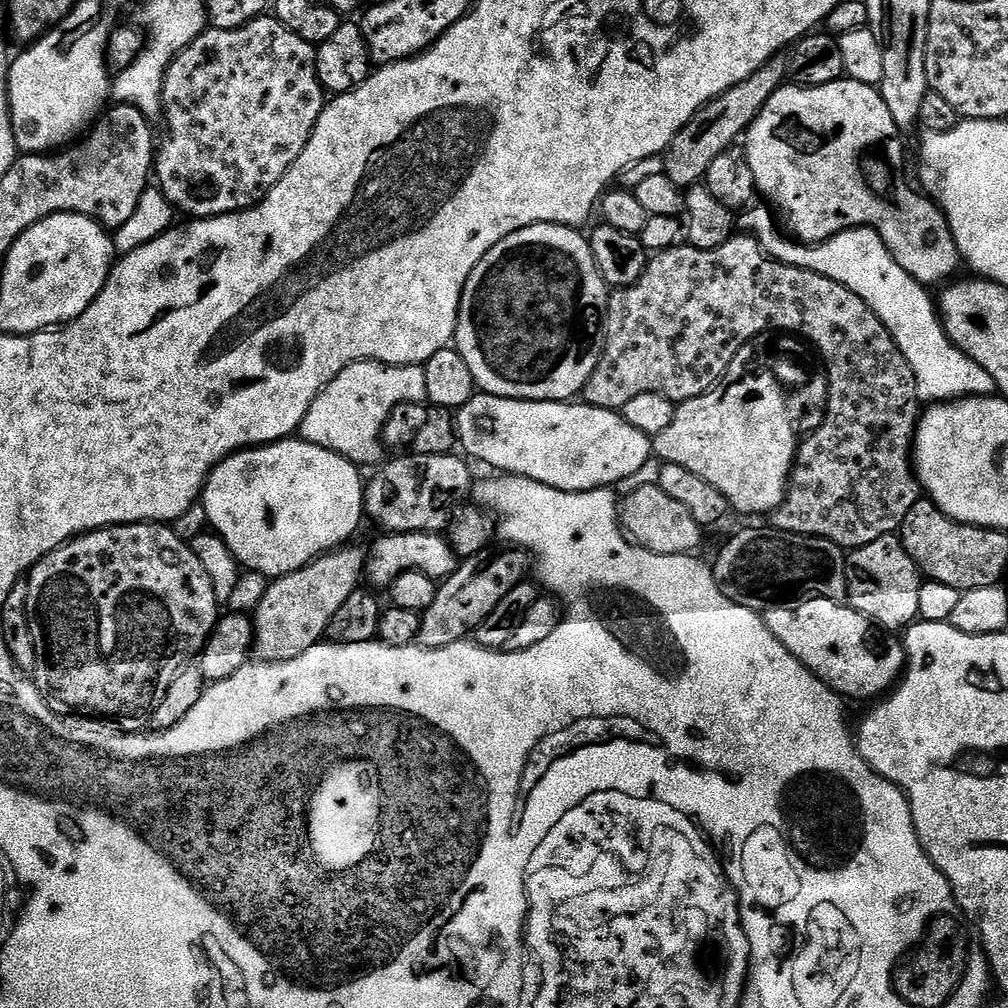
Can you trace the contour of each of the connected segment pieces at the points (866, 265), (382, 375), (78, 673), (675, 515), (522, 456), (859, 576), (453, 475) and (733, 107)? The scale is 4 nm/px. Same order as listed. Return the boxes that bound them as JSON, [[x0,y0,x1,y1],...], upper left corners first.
[[739,207,996,402],[298,360,427,466],[26,522,222,732],[618,484,705,556],[454,394,654,492],[847,535,921,630],[364,451,474,533],[663,58,788,190]]

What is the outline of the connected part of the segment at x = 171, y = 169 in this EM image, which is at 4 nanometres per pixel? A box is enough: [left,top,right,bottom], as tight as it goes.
[154,14,326,220]

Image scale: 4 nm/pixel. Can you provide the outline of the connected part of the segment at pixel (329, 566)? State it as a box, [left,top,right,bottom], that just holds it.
[254,546,366,662]

